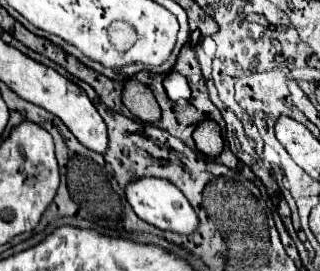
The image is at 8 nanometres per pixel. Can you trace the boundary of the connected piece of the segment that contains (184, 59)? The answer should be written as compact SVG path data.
M183 46L181 48L173 68L177 72L181 72L189 82L205 82L205 78L201 74L201 68L199 68L199 62L195 58L195 50L191 46Z

